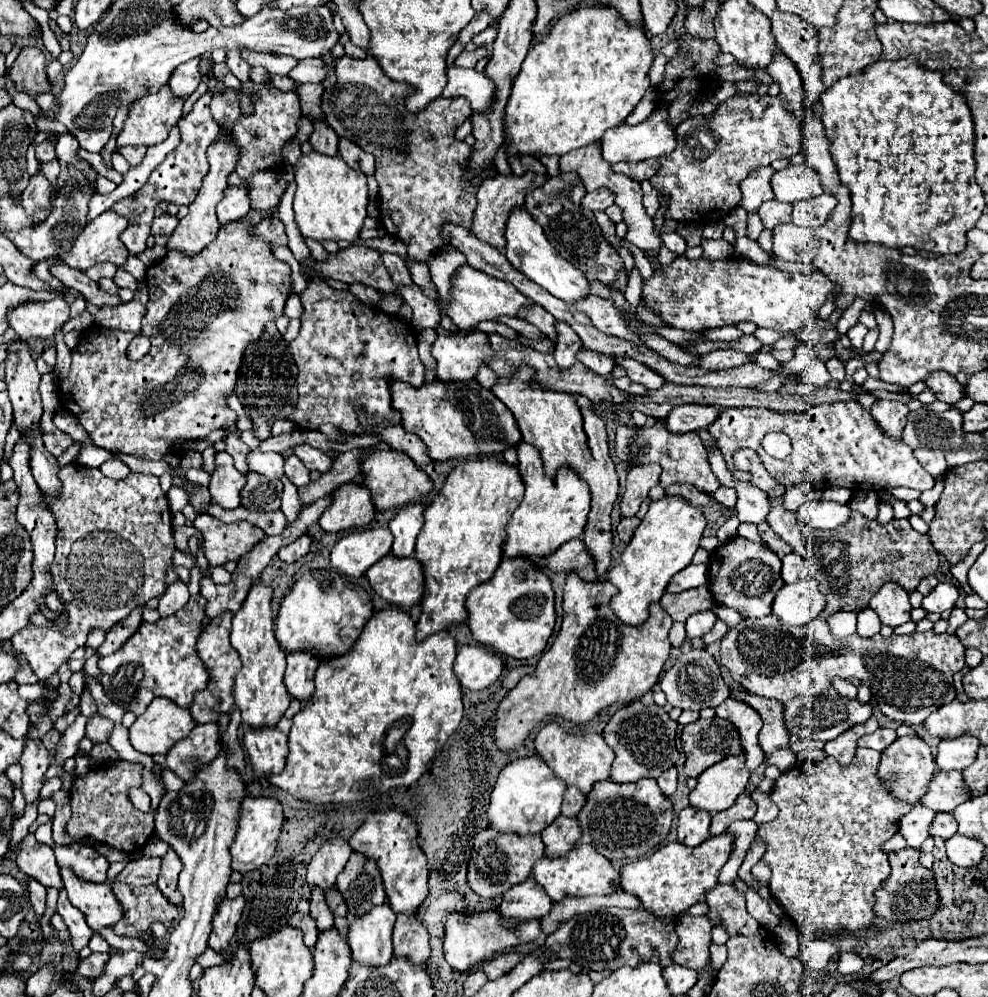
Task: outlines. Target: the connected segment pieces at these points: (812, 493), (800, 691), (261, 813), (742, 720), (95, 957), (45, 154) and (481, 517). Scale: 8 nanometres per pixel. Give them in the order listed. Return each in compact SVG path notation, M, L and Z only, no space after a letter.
M799 483L799 485L785 489L783 507L787 511L797 511L797 507L801 507L803 503L809 503L813 499L821 499L821 495L823 495L823 489L817 489L811 483Z
M775 615L761 619L743 619L739 625L731 627L721 641L721 663L727 667L731 677L743 685L747 691L763 697L777 699L785 703L797 695L817 695L831 687L833 679L861 679L863 685L875 689L875 701L883 715L889 719L921 725L933 711L955 699L953 675L965 667L965 647L955 635L949 633L911 633L911 635L891 635L891 637L859 637L857 633L849 637L833 637L825 619L817 617L801 627L785 627Z
M247 795L241 801L239 819L237 819L237 833L235 833L235 839L229 847L231 857L233 857L233 863L231 863L233 871L247 873L247 871L253 871L253 869L259 869L261 865L265 865L275 853L281 825L283 825L283 805L277 799Z
M729 697L725 703L721 703L715 709L715 713L717 713L717 717L727 719L737 727L741 745L747 751L749 771L755 771L763 763L763 751L757 741L757 733L761 729L761 717L757 715L757 711L753 711L749 705L741 703L739 699Z
M92 953L89 959L79 963L79 973L85 977L101 977L105 971L105 961L109 961L109 953Z
M45 139L43 143L39 143L39 145L35 147L35 153L37 153L37 161L39 161L39 163L53 161L53 159L55 159L55 145Z
M493 457L465 459L449 471L441 491L425 509L425 523L423 523L421 535L417 535L417 545L415 545L415 557L421 561L425 571L425 595L421 603L423 613L417 621L417 641L423 641L425 637L441 629L449 629L451 625L467 619L465 599L473 587L489 581L493 571L497 569L503 557L501 547L505 543L507 521L513 509L521 503L521 499L523 499L521 473L517 467L511 467L505 461L497 461Z

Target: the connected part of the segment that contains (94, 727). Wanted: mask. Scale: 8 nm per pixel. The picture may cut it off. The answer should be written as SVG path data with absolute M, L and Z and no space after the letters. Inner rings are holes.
M95 713L93 717L89 717L87 721L87 731L85 731L85 737L93 741L93 745L99 745L99 743L107 743L109 741L109 735L113 731L115 723L99 713Z

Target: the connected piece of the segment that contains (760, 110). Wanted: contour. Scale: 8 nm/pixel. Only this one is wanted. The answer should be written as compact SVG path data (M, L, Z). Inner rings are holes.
M733 95L723 105L717 107L717 113L713 117L705 115L693 115L687 121L683 121L675 129L677 147L659 157L659 173L651 179L653 187L659 193L667 193L669 209L665 213L667 219L675 219L679 223L695 223L705 225L709 221L725 219L741 201L739 183L757 167L765 167L775 159L789 159L791 155L801 151L803 133L801 133L801 121L785 109L785 101L771 95Z

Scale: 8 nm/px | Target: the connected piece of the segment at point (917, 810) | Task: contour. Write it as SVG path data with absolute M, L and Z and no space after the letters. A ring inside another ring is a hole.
M919 803L905 815L899 823L899 833L907 841L909 847L919 849L921 843L929 837L929 825L935 817L935 811L929 811L927 807L921 807Z

